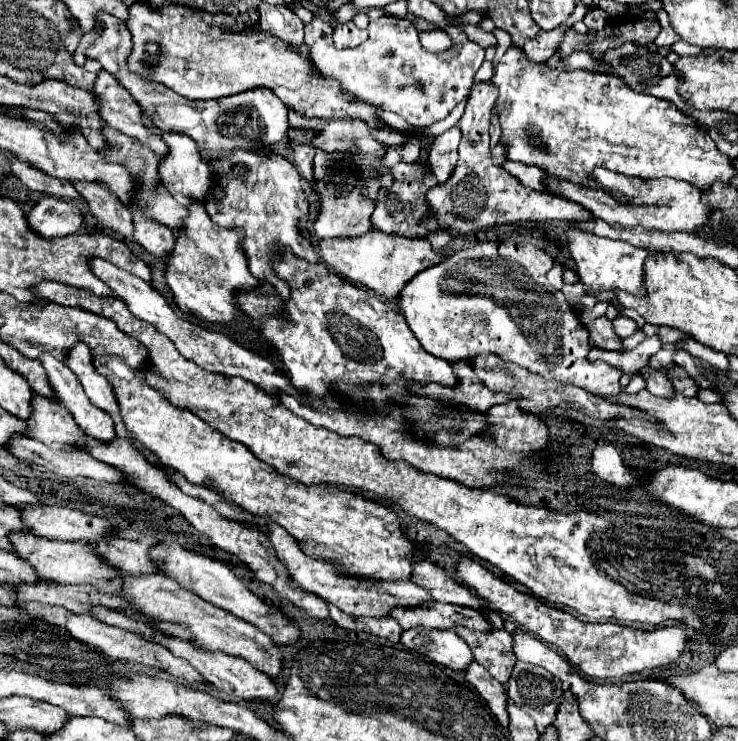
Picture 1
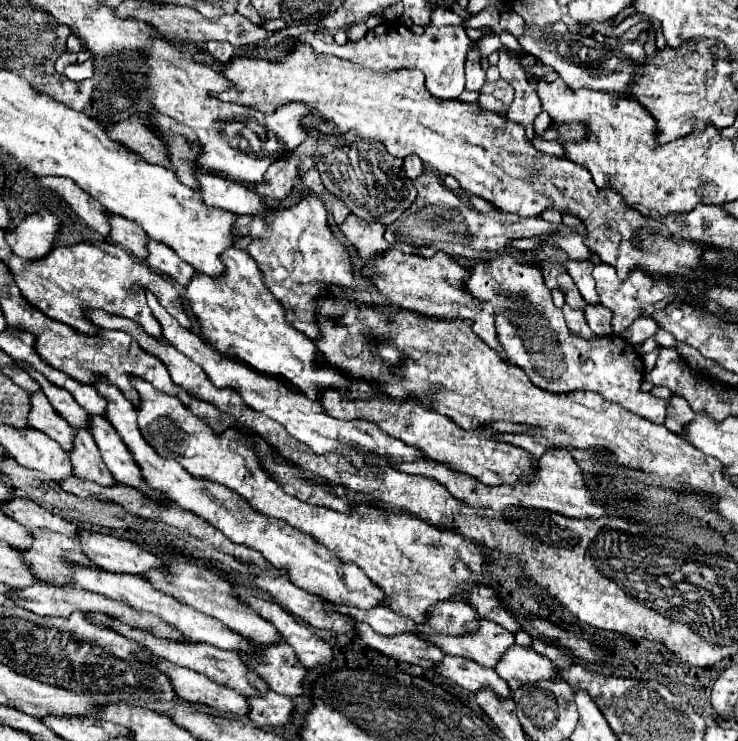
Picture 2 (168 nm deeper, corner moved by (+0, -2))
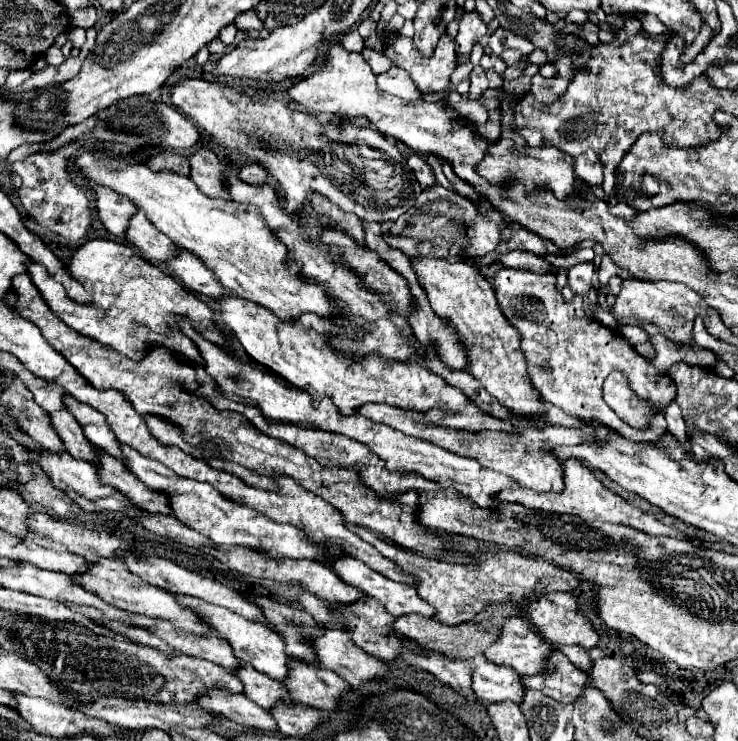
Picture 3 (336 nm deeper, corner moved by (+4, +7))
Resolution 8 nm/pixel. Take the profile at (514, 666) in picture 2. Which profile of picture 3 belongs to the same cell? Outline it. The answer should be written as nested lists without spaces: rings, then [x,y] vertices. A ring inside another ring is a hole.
[[[550,652],[544,660],[544,672],[522,676],[520,678],[526,688],[542,690],[550,698],[556,698],[562,704],[570,704],[580,696],[586,680],[584,670],[576,668],[562,652]]]

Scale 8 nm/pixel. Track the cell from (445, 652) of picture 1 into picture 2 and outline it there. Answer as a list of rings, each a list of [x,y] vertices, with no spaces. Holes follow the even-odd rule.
[[[446,655],[444,661],[436,667],[436,671],[440,675],[448,677],[450,681],[458,683],[462,689],[466,689],[470,693],[478,693],[480,689],[488,687],[500,699],[510,699],[512,697],[510,687],[504,683],[504,679],[494,669],[480,667],[478,663],[472,663],[472,659]]]

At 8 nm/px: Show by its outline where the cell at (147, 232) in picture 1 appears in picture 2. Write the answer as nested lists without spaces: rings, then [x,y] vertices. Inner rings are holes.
[[[148,243],[148,265],[156,271],[160,271],[162,275],[168,275],[170,279],[174,279],[178,285],[186,287],[188,279],[192,279],[192,275],[196,273],[192,265],[184,263],[170,247],[162,245],[162,243]]]

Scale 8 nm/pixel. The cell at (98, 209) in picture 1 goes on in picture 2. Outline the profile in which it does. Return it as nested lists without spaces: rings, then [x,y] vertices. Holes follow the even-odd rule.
[[[112,215],[110,223],[112,223],[110,239],[116,241],[116,245],[120,245],[124,251],[130,251],[138,259],[148,257],[148,249],[146,249],[148,235],[144,233],[142,227],[136,227],[136,223],[132,223],[120,215]]]

